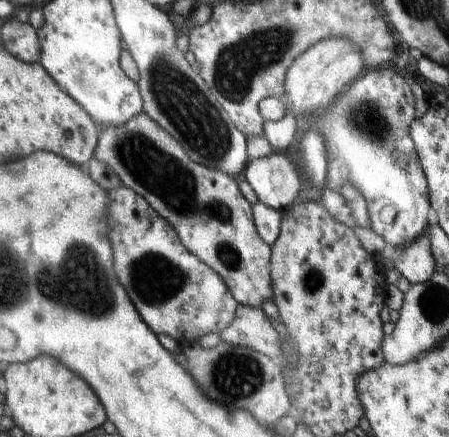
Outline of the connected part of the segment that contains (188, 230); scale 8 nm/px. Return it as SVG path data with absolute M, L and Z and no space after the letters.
M145 112L139 113L135 117L132 117L130 120L127 120L125 124L120 126L98 126L98 144L96 145L94 151L94 157L103 161L107 165L108 170L111 174L117 174L120 181L124 183L125 186L131 188L135 193L138 193L151 207L163 217L169 225L172 225L172 228L175 230L175 233L179 236L179 239L182 241L182 244L191 252L195 257L198 257L205 265L208 265L214 272L217 272L221 279L225 282L227 289L230 289L230 292L233 294L233 297L238 301L239 304L244 306L251 306L254 308L261 308L261 305L267 300L274 299L274 293L272 290L272 279L271 279L271 270L270 270L270 261L271 261L271 246L267 245L263 241L263 238L259 235L259 232L256 230L252 205L247 201L246 197L243 197L235 178L229 177L226 173L220 172L219 169L209 169L207 166L198 164L194 162L188 155L183 151L183 148L177 143L177 140L174 140L171 135L163 129L158 123L155 123L155 120L152 120L149 115Z

